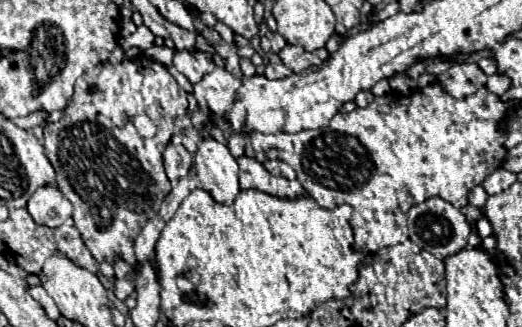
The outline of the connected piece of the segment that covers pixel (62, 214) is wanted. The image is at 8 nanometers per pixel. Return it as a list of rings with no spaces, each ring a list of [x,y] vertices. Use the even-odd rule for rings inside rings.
[[[55,186],[37,188],[27,202],[27,210],[37,224],[47,228],[57,228],[71,216],[69,200]]]

